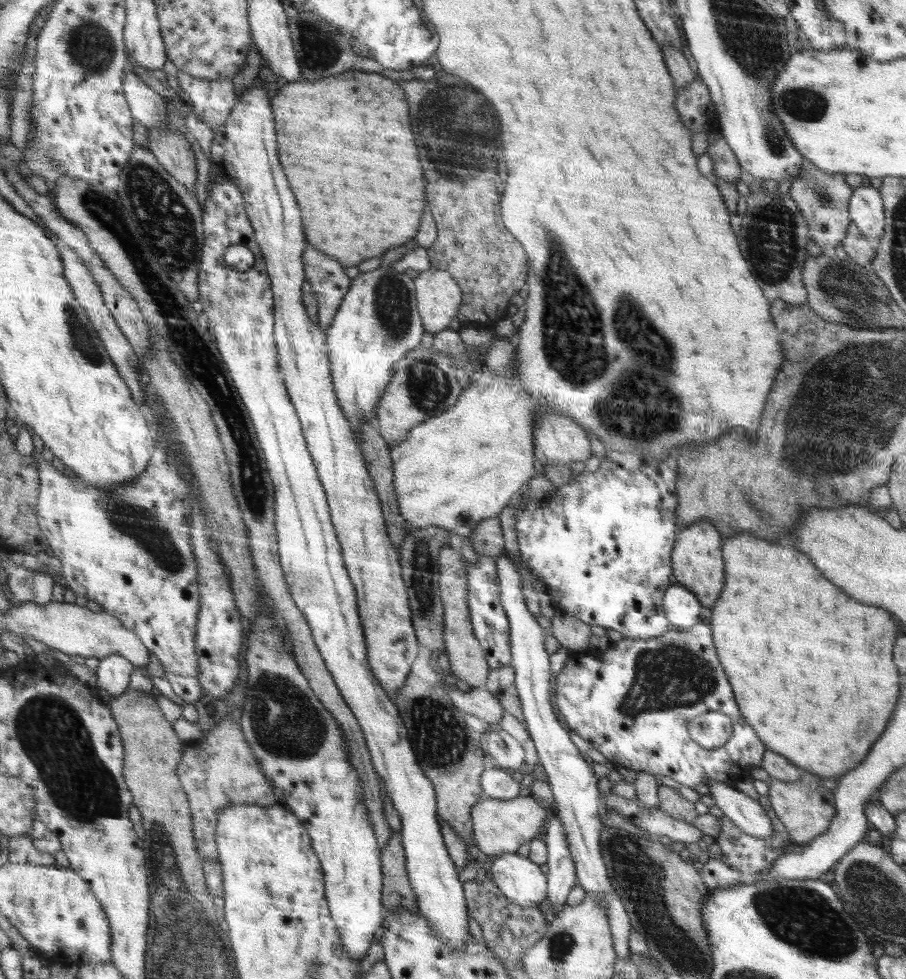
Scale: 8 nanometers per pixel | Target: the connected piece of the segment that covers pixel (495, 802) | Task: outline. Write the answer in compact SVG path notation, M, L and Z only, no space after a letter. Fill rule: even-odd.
M524 793L512 800L486 799L473 807L473 838L477 847L486 855L512 854L521 847L521 844L541 836L550 815L547 805Z

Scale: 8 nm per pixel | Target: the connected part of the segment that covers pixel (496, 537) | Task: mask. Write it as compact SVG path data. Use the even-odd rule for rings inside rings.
M498 515L481 520L476 530L469 536L469 540L476 554L496 558L500 556L505 549Z

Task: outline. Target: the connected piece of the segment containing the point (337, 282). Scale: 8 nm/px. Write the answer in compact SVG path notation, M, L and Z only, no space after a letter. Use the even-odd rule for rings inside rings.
M306 245L304 254L306 280L311 284L320 307L319 327L326 330L333 321L342 299L349 291L352 278L348 277L334 258Z

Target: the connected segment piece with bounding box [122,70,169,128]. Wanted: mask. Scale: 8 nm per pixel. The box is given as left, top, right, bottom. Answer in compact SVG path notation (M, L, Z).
M132 70L126 72L122 83L124 83L124 93L130 104L134 121L138 121L139 124L146 128L166 128L168 126L165 122L166 119L169 119L168 104L162 96L156 93L152 87L146 85Z

